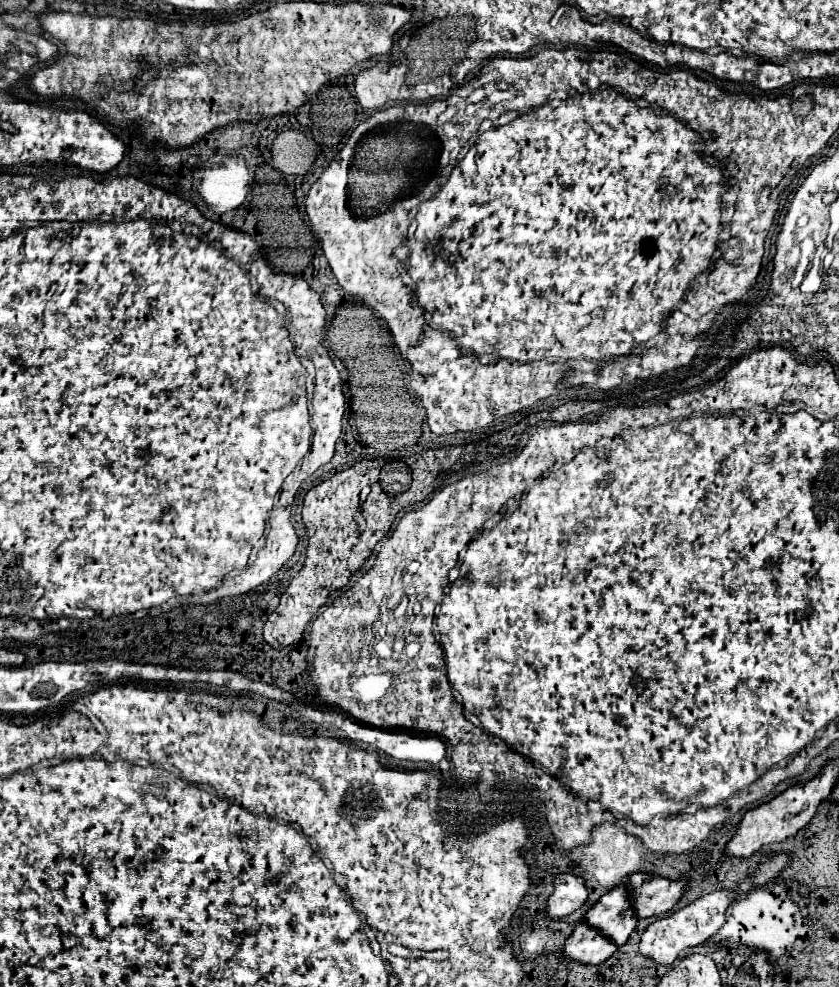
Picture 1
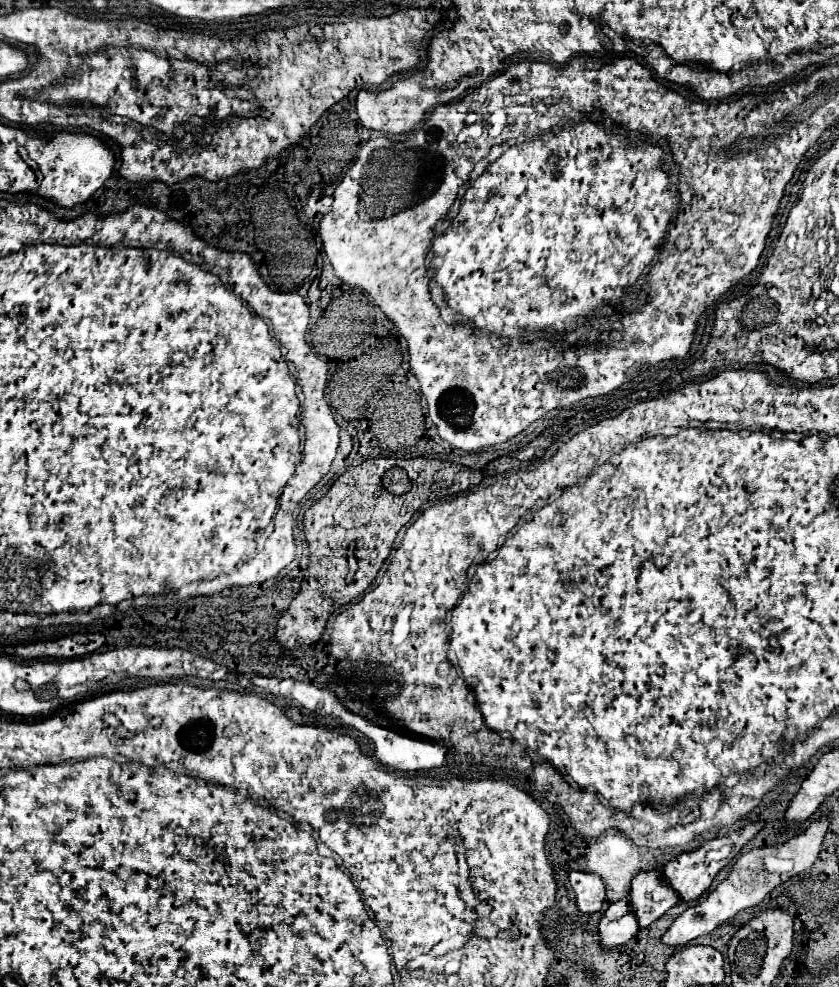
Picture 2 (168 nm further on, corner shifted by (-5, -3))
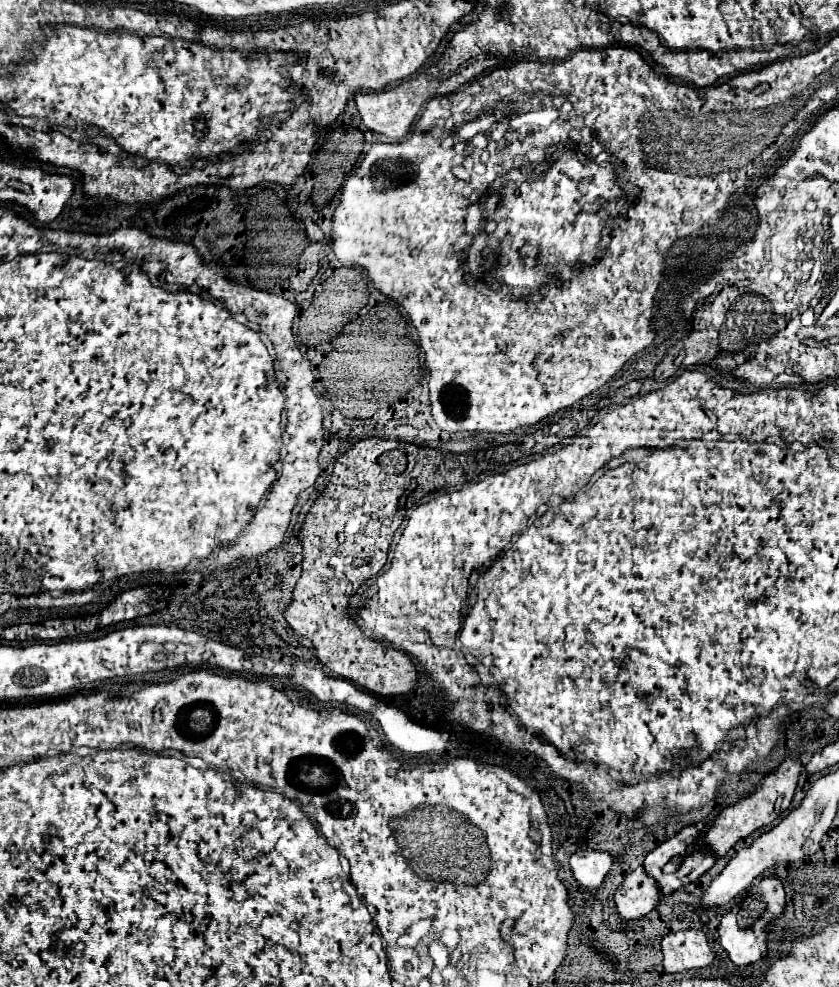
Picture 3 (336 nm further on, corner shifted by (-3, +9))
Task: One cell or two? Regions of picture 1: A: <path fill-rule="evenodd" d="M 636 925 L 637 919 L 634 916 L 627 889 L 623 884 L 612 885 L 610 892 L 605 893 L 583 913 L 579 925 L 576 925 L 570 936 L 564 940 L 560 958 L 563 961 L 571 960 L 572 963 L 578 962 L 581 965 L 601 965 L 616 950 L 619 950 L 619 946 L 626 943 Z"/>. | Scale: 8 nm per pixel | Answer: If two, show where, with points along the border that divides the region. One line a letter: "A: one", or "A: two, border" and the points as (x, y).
A: two, border (580, 922), (596, 928), (618, 946)

